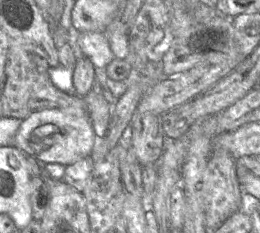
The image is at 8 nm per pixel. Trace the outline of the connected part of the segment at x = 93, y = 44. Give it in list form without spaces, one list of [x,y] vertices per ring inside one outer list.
[[[76,31],[75,40],[83,56],[99,69],[105,70],[107,65],[115,58],[105,32]]]

